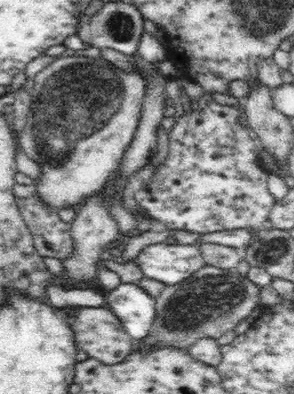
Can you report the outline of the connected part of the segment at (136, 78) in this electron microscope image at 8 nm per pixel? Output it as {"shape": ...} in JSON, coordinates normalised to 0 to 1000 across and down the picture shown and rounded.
{"shape":[[[463,132],[449,160],[452,180],[405,180],[344,142],[211,142],[119,188],[92,315],[54,353],[61,376],[136,414],[143,437],[116,462],[122,497],[170,533],[190,538],[279,518],[313,492],[347,485],[391,447],[473,312],[500,231],[483,188],[531,178],[568,201],[612,193],[575,147],[510,157]]]}

